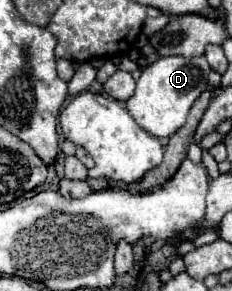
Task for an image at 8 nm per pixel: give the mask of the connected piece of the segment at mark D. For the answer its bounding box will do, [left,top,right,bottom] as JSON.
[126,56,210,136]

